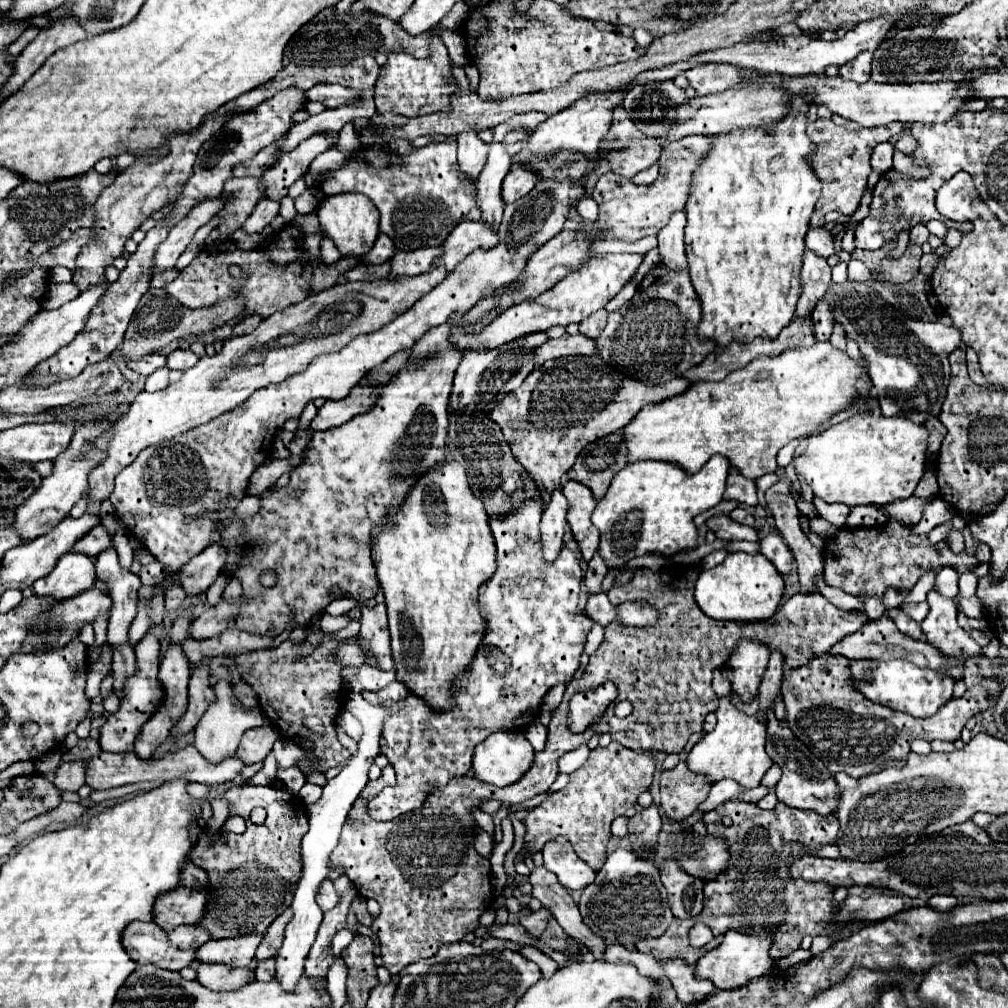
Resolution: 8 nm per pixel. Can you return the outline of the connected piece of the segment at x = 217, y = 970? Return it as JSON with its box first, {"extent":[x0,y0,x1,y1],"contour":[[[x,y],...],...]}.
{"extent":[197,964,249,990],"contour":[[[199,964],[197,982],[201,982],[209,990],[235,990],[245,982],[249,982],[249,968]]]}

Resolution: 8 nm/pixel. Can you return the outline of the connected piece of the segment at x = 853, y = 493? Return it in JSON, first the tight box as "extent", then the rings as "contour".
{"extent":[793,406,927,508],"contour":[[[879,406],[861,412],[861,414],[853,414],[851,418],[833,424],[831,428],[819,432],[819,434],[811,434],[807,438],[801,440],[803,446],[807,446],[801,454],[793,456],[793,466],[795,466],[795,474],[799,478],[803,478],[813,494],[825,502],[843,502],[849,508],[853,506],[861,506],[861,504],[887,504],[893,502],[897,498],[909,498],[913,494],[913,490],[917,488],[921,476],[923,476],[923,468],[925,468],[925,448],[927,448],[927,430],[925,426],[915,426],[911,420],[907,418],[899,418],[899,416],[891,416],[885,418],[879,410]]]}

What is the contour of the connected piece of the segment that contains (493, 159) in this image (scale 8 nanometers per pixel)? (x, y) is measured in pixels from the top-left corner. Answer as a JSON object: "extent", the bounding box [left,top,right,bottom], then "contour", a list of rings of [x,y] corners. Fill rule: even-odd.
{"extent":[477,142,513,228],"contour":[[[491,142],[487,162],[477,178],[477,198],[483,210],[481,218],[487,222],[493,222],[495,228],[501,222],[503,206],[505,206],[501,198],[501,182],[511,170],[511,164],[513,164],[513,158],[505,150],[503,142]]]}

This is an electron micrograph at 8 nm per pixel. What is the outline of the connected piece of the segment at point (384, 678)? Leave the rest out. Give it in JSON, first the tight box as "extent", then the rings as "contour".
{"extent":[349,664,397,692],"contour":[[[363,664],[363,666],[359,666],[359,670],[357,670],[353,682],[349,684],[349,688],[351,688],[353,692],[363,692],[363,690],[373,690],[373,692],[377,692],[377,690],[385,688],[385,686],[391,684],[391,682],[397,682],[395,670],[389,670],[389,672],[387,672],[387,670],[371,668],[371,666]]]}

